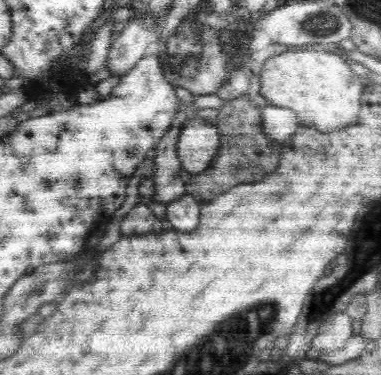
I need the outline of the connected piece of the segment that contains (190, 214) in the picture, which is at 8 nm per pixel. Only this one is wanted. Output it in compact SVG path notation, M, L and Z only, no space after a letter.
M190 193L166 204L165 225L181 231L193 230L199 224L201 203Z

